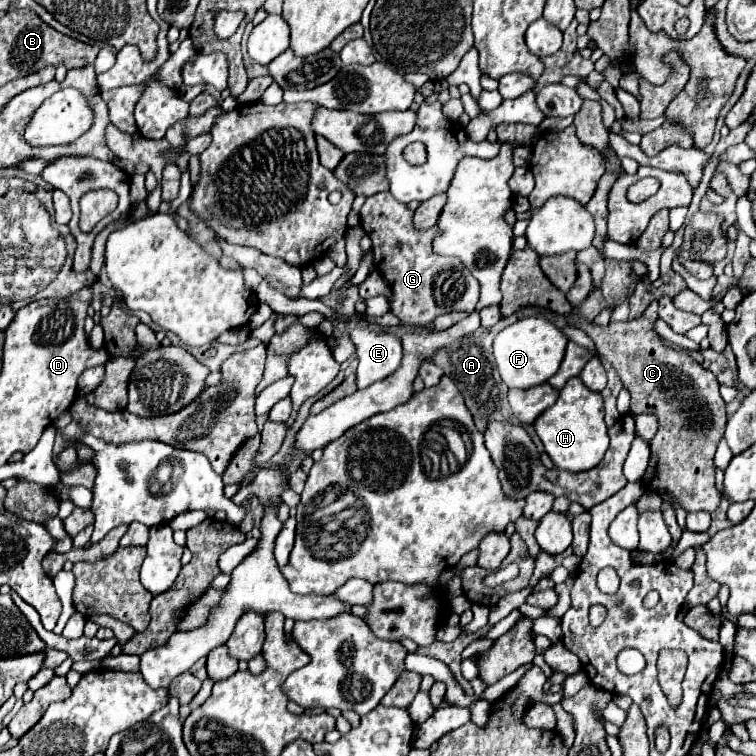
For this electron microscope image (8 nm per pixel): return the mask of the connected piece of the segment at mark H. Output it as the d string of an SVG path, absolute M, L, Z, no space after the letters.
M572 377L564 385L558 401L534 421L534 429L554 465L564 471L588 471L604 459L604 453L608 449L602 395L588 389L578 377Z

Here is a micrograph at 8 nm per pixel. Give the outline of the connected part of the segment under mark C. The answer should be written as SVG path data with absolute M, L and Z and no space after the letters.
M652 301L638 319L626 323L614 321L606 327L596 327L580 319L578 315L572 315L570 321L582 327L590 335L590 339L596 343L596 351L616 369L624 389L632 397L632 405L630 405L632 413L636 415L636 409L642 409L644 413L652 413L658 417L658 433L650 441L650 463L640 479L644 491L670 493L686 513L690 511L712 513L722 501L722 495L714 487L714 453L726 427L726 403L720 397L720 383L712 371L704 369L690 355L674 351L670 345L664 345L658 339L658 335L652 331L652 323L658 317L656 311L658 311L658 301Z

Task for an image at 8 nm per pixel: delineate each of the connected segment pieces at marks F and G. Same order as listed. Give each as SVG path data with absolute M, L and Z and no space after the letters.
M526 317L506 329L502 329L494 339L494 357L502 381L508 387L528 389L546 383L560 367L568 337L544 317Z
M390 193L370 195L360 211L360 225L372 239L374 265L392 289L392 313L406 325L424 327L436 317L452 311L472 313L480 285L458 259L438 257L432 253L436 227L418 233L412 227L412 211L392 199Z

